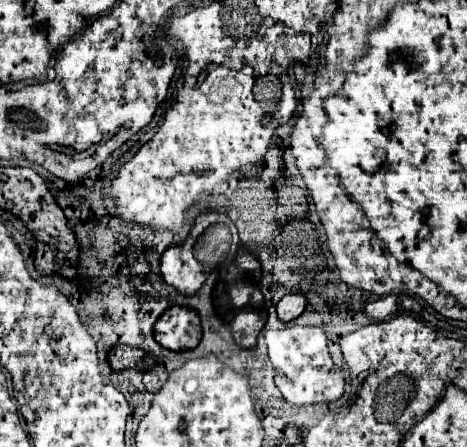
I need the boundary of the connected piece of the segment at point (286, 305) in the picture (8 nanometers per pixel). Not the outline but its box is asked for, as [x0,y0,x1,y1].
[277,292,307,322]

